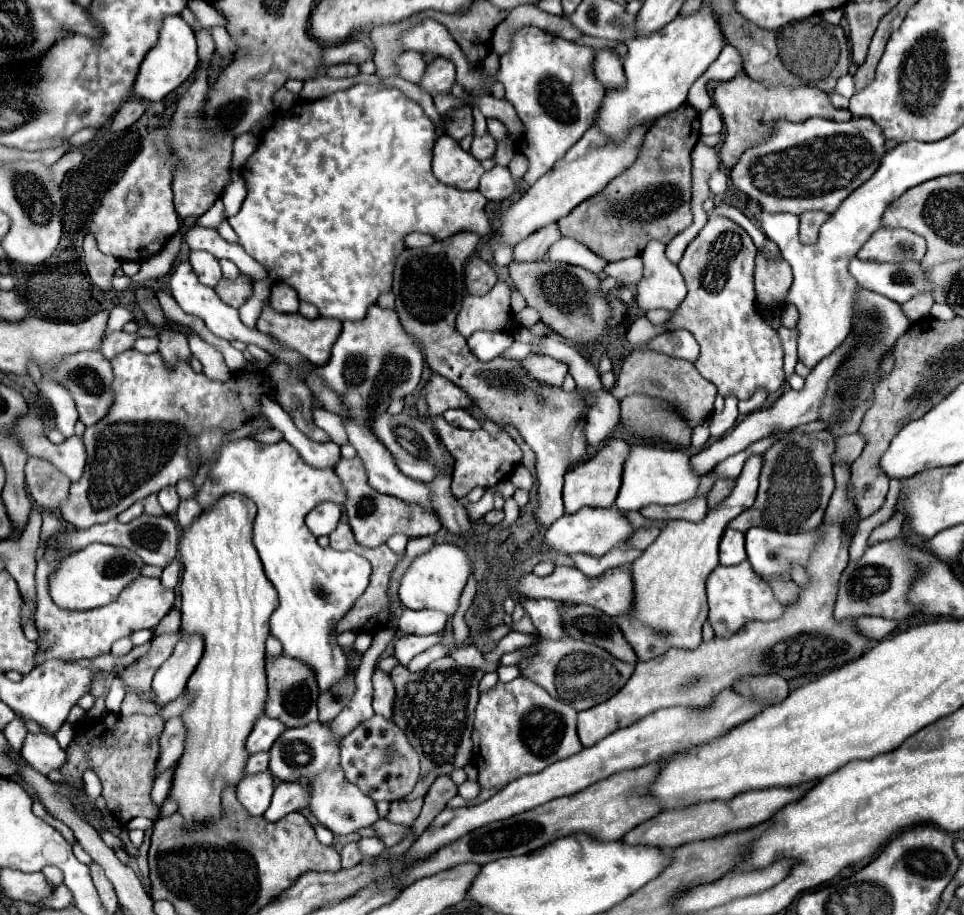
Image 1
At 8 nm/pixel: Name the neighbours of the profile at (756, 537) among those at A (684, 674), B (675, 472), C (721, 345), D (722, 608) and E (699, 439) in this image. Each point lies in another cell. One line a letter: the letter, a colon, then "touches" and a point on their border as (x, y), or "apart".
A: touches (812, 547)
B: apart
C: apart
D: touches (755, 571)
E: apart

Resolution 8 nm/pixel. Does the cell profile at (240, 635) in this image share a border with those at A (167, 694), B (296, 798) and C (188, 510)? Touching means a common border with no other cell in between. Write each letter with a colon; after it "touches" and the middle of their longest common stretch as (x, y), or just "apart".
A: touches (201, 657)
B: apart
C: touches (192, 520)

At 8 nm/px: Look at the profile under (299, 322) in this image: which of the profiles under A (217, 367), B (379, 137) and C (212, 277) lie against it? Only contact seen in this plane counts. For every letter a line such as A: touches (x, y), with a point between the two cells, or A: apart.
A: apart
B: touches (332, 318)
C: apart

